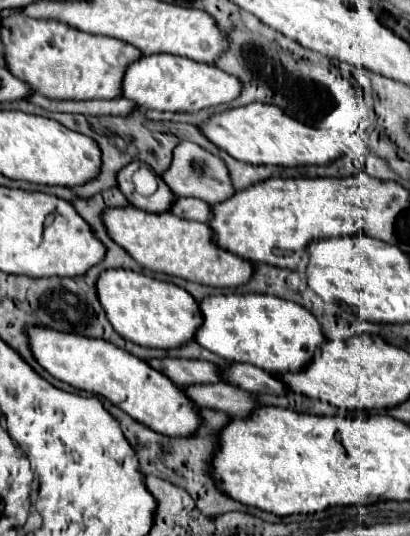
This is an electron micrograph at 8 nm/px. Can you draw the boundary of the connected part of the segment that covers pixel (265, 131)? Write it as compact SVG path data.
M249 103L239 109L219 111L199 125L199 129L217 149L249 165L327 165L345 149L335 133L307 127L267 103Z

